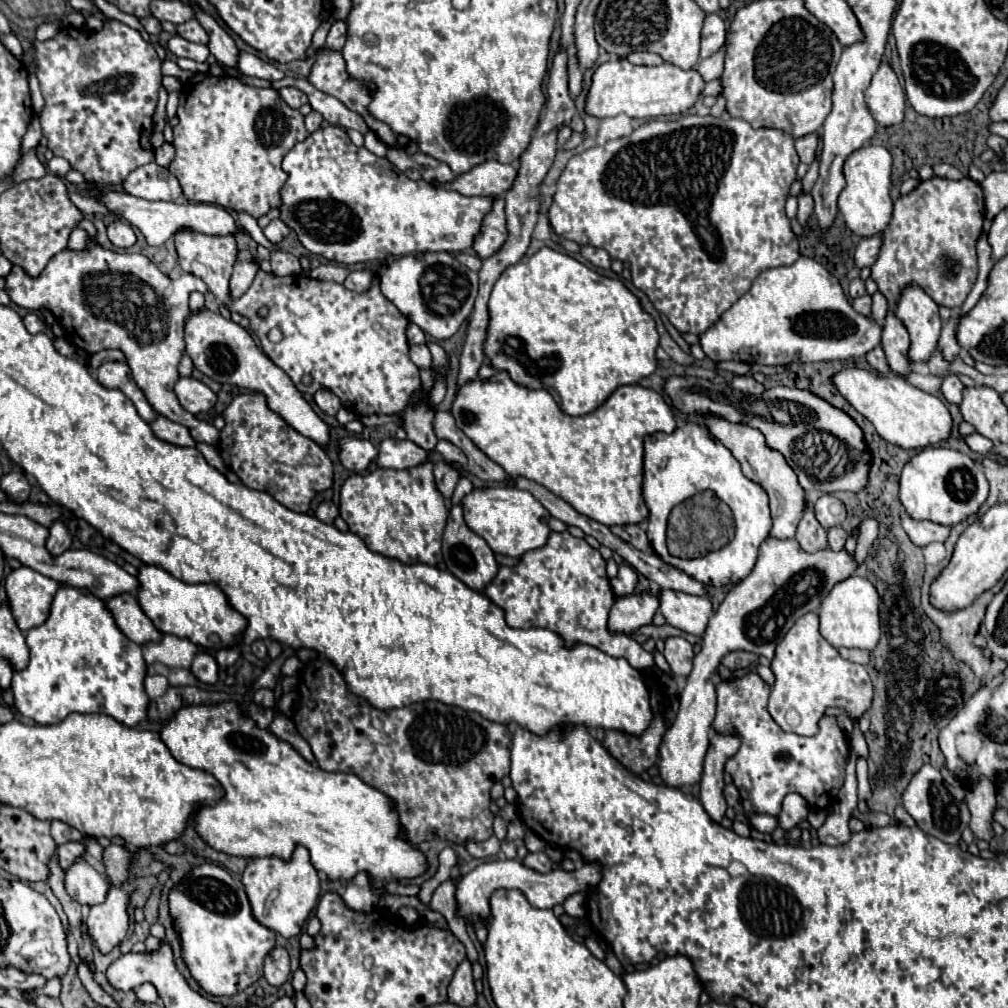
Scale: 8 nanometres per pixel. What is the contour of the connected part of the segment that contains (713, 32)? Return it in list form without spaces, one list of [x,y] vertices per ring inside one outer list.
[[[707,15],[701,33],[701,57],[713,55],[725,43],[725,23],[719,15]]]

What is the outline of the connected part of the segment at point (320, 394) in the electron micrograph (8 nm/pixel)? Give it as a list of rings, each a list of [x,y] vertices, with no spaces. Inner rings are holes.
[[[319,389],[319,391],[315,393],[315,403],[317,403],[317,407],[319,407],[323,413],[327,413],[327,415],[337,415],[337,411],[341,409],[341,401],[337,399],[337,395],[333,395],[333,393],[327,391],[327,389]]]

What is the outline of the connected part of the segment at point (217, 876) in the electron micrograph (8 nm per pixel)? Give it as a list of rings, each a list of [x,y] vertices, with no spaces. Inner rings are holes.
[[[203,863],[191,869],[187,877],[183,877],[171,891],[169,891],[169,915],[173,919],[175,931],[181,943],[181,959],[191,971],[191,977],[201,985],[201,989],[209,995],[235,995],[255,981],[263,977],[263,963],[265,957],[275,947],[275,933],[253,919],[251,905],[243,883],[229,875],[223,867],[215,863]]]

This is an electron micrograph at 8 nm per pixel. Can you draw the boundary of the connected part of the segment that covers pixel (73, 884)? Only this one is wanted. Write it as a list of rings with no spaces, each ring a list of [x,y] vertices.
[[[77,859],[65,873],[67,893],[81,905],[103,903],[109,891],[109,881],[97,869],[93,869],[85,859]]]

